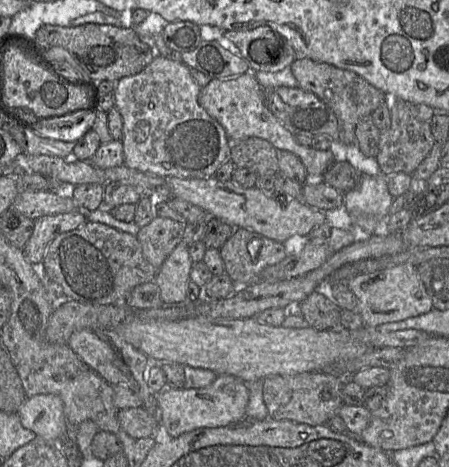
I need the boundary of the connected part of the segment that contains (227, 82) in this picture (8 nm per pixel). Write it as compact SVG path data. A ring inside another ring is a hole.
M255 72L211 79L201 89L198 102L211 117L222 125L230 141L239 141L251 137L265 139L279 151L290 151L297 155L303 162L308 174L323 175L338 159L338 155L331 149L316 150L297 142L296 137L284 127L266 106L264 88L257 81Z

